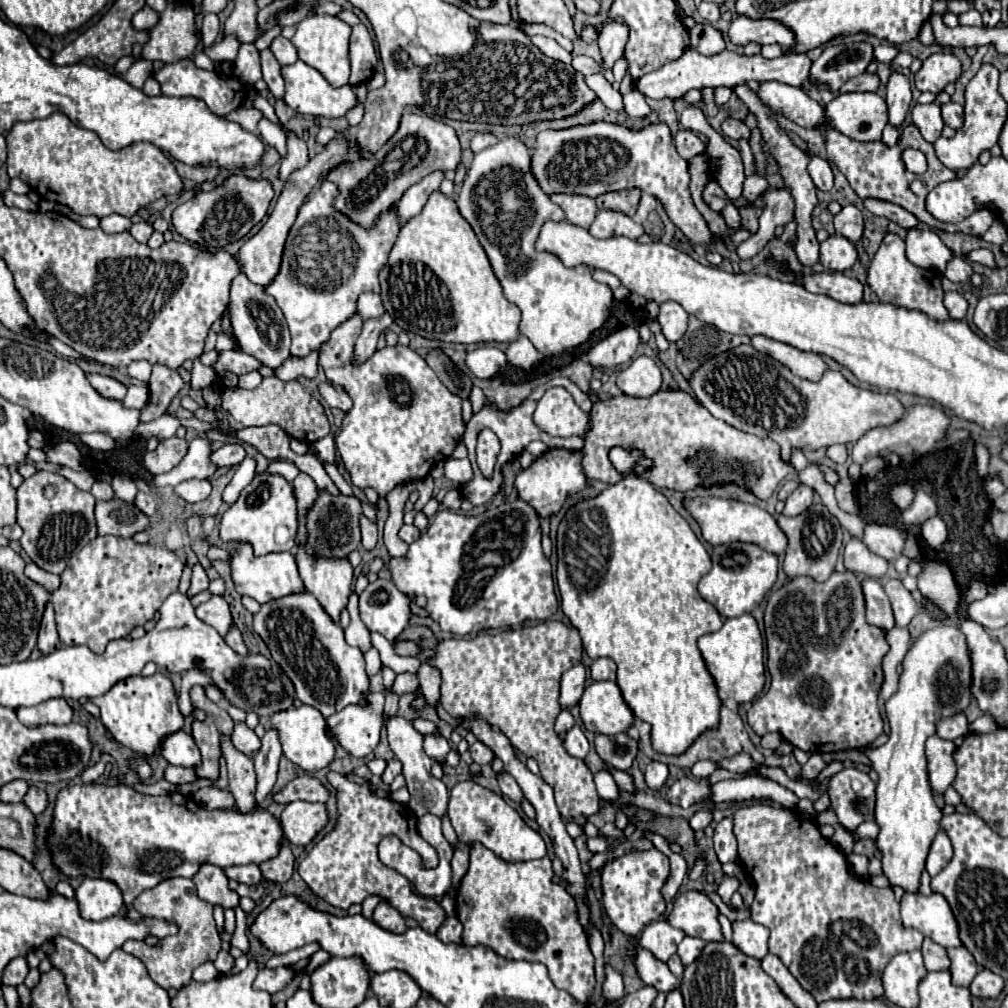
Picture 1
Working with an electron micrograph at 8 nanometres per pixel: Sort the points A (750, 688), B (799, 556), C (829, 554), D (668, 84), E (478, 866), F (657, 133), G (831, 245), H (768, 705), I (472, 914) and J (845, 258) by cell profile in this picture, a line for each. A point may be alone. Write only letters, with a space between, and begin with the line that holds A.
A
B C
D
E I
F
G J
H

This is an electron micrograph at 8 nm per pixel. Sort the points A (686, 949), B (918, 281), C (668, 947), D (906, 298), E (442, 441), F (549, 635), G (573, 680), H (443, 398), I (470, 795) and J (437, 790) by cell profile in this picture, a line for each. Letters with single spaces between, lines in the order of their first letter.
A
B D
C
E H
F
G
I
J

